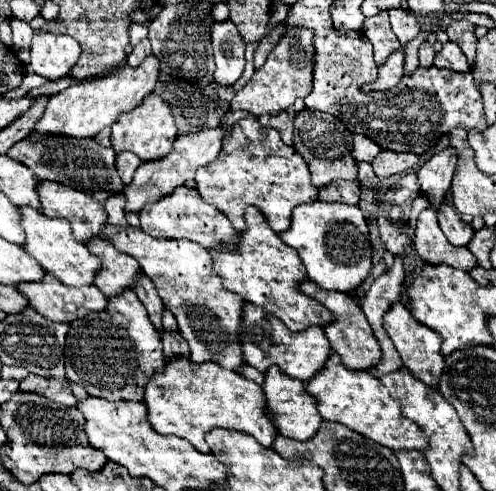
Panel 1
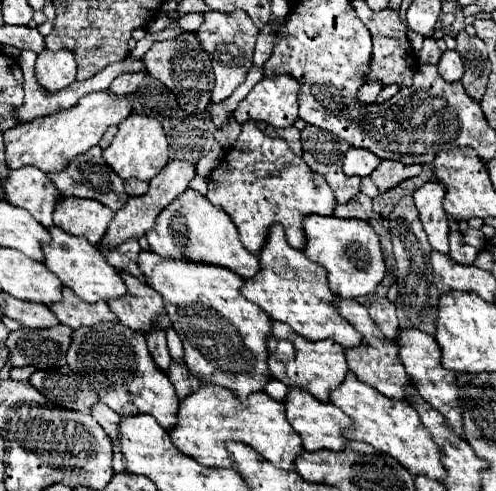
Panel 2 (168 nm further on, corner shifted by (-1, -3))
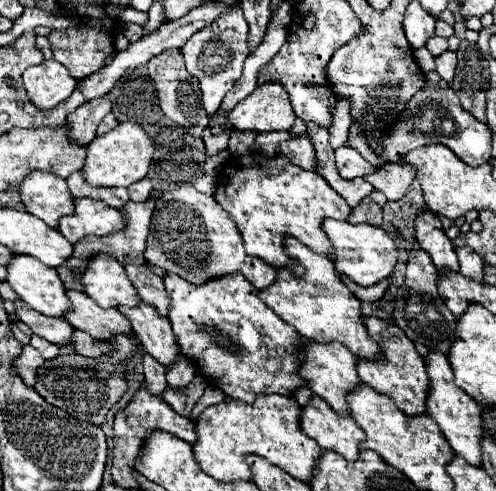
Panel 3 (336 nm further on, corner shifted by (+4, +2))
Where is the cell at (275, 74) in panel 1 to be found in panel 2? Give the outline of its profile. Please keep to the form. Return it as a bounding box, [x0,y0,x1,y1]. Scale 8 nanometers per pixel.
[233,77,299,129]

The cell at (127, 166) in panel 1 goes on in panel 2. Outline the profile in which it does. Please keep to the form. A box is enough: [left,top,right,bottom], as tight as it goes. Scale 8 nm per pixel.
[125,179,149,197]

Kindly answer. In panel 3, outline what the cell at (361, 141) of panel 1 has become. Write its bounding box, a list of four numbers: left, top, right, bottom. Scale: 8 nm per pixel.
[336,146,374,180]

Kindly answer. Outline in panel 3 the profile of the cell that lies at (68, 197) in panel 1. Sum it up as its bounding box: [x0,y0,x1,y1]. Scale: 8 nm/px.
[58,198,124,244]

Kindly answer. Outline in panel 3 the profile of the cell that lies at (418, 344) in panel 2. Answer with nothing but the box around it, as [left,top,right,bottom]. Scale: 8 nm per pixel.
[424,350,480,466]

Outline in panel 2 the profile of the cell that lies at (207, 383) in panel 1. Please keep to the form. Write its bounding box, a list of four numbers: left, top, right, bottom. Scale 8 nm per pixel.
[169,383,305,471]

